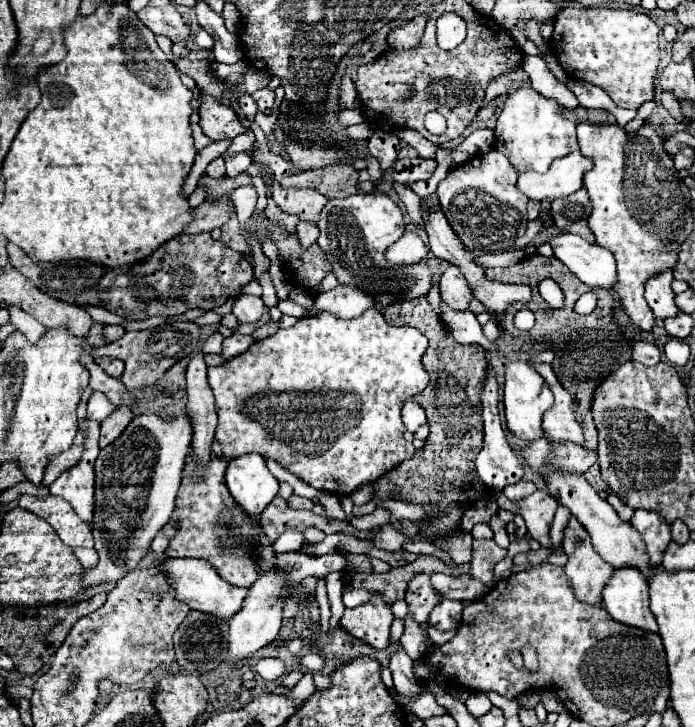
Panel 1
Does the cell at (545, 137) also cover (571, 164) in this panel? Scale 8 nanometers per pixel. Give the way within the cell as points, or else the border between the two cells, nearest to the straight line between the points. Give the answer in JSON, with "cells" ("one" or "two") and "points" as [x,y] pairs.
{"cells":"two","points":[[519,174],[530,171],[546,173],[546,171],[550,170],[556,159],[565,157],[572,153],[572,151],[579,150]]}

